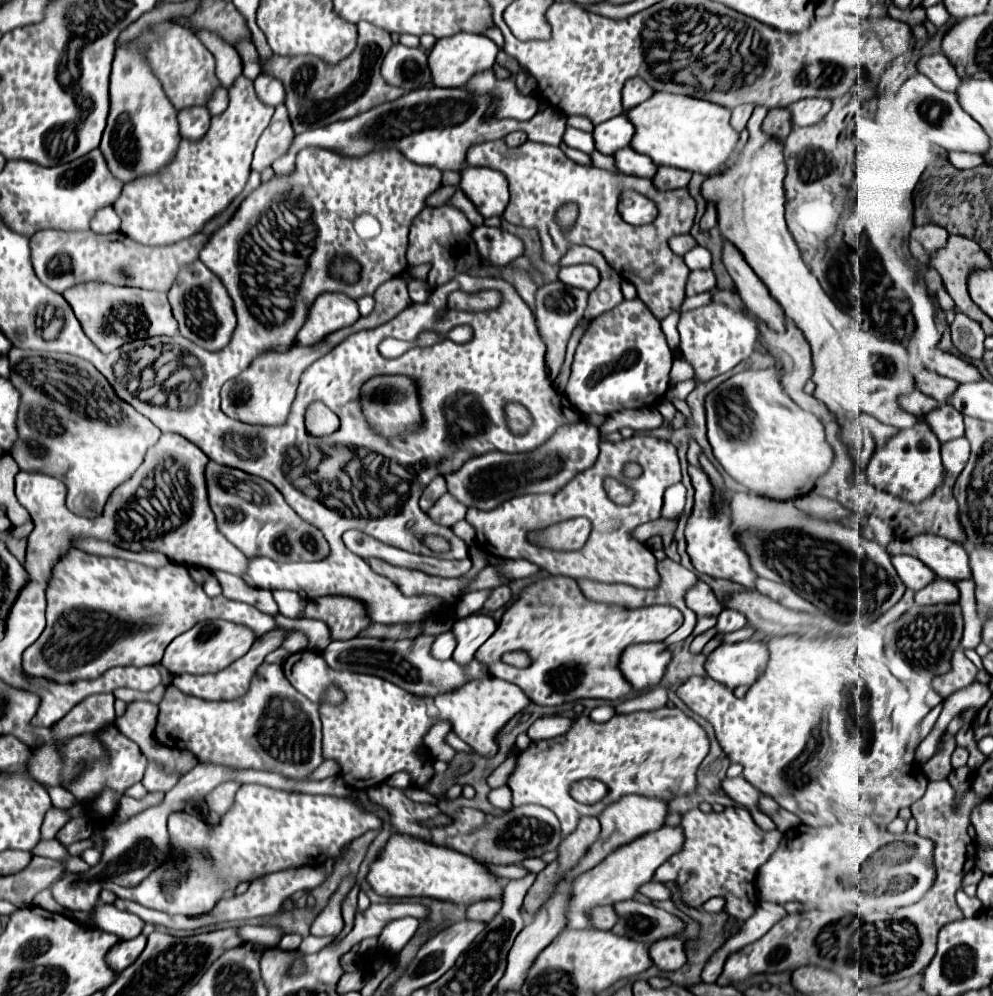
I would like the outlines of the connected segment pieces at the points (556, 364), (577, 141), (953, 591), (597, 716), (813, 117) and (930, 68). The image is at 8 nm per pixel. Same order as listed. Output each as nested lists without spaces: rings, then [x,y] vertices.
[[[560,281],[554,283],[546,283],[542,287],[538,287],[536,291],[536,309],[534,309],[534,317],[536,317],[536,327],[538,327],[538,335],[542,337],[544,345],[546,345],[546,373],[548,379],[552,381],[562,363],[564,363],[564,353],[566,353],[566,343],[576,327],[576,323],[582,319],[584,309],[586,309],[586,299],[588,293],[570,285],[564,285]]]
[[[568,127],[564,131],[564,143],[568,143],[568,147],[574,147],[574,149],[580,149],[584,153],[592,153],[594,151],[594,139],[592,139],[592,133],[584,133],[580,129],[572,129]]]
[[[936,579],[918,591],[914,595],[914,601],[918,605],[938,605],[938,603],[958,603],[958,597],[960,597],[958,587],[952,581]]]
[[[600,705],[600,707],[596,707],[596,709],[590,711],[590,719],[596,721],[596,723],[610,721],[612,715],[616,715],[616,711],[614,711],[614,707],[610,707],[610,705]]]
[[[800,99],[800,101],[794,101],[792,105],[788,105],[792,125],[804,127],[804,125],[814,125],[814,123],[822,121],[822,117],[826,117],[826,113],[830,111],[830,105],[832,103],[828,99]]]
[[[942,53],[920,57],[920,61],[916,63],[916,69],[924,73],[928,79],[932,79],[944,91],[956,91],[960,85],[960,77],[956,75],[956,69]]]

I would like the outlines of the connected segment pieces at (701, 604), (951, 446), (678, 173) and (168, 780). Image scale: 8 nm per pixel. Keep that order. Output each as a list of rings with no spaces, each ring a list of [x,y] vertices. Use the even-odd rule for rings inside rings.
[[[702,581],[686,591],[684,601],[696,615],[718,615],[722,611],[722,605],[716,601],[714,591]]]
[[[966,437],[948,441],[942,445],[940,449],[942,453],[942,465],[944,465],[944,475],[948,477],[948,481],[954,481],[960,471],[964,469],[964,465],[968,463],[968,455],[970,455],[970,445]]]
[[[658,167],[656,175],[652,177],[652,183],[656,185],[656,189],[678,189],[678,187],[686,187],[690,181],[692,173],[684,171],[684,169],[676,169],[676,167]]]
[[[148,763],[146,767],[146,773],[144,773],[144,779],[142,779],[142,785],[148,789],[148,791],[168,791],[176,785],[180,775],[176,773],[170,773],[166,775],[164,769],[160,769],[156,763]]]

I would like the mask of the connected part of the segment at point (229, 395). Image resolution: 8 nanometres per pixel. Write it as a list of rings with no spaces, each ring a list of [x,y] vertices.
[[[320,341],[310,347],[298,347],[294,345],[288,353],[262,353],[262,357],[256,357],[252,365],[228,379],[222,387],[222,409],[228,417],[250,423],[250,425],[282,425],[290,413],[290,405],[296,397],[298,379],[304,373],[306,367],[310,367],[316,359],[326,355],[330,351],[330,341]]]

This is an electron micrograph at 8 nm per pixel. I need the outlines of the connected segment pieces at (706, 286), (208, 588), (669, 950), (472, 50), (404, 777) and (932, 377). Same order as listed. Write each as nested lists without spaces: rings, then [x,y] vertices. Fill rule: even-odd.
[[[712,269],[708,271],[692,271],[688,277],[688,285],[686,285],[686,297],[710,291],[716,285],[716,277],[712,273]]]
[[[208,573],[208,577],[206,577],[206,581],[204,581],[204,591],[206,591],[206,595],[210,595],[210,597],[216,597],[216,595],[220,595],[222,593],[222,587],[220,587],[220,583],[218,583],[218,579],[212,575],[212,573]]]
[[[664,937],[650,947],[650,959],[662,971],[676,971],[686,963],[684,941],[680,937]]]
[[[458,33],[458,35],[450,35],[446,39],[438,39],[434,49],[428,55],[432,83],[436,87],[462,87],[474,73],[490,69],[496,61],[496,53],[498,53],[496,43],[484,35]]]
[[[400,771],[400,773],[394,773],[392,777],[388,777],[388,781],[386,781],[386,783],[390,783],[392,787],[406,789],[406,787],[410,787],[412,779],[410,779],[410,773],[406,773],[406,771]]]
[[[926,369],[914,371],[914,383],[916,383],[918,391],[922,391],[928,397],[934,397],[938,403],[948,403],[950,395],[958,387],[956,381],[942,377],[942,375],[936,375],[934,371],[926,371]]]

